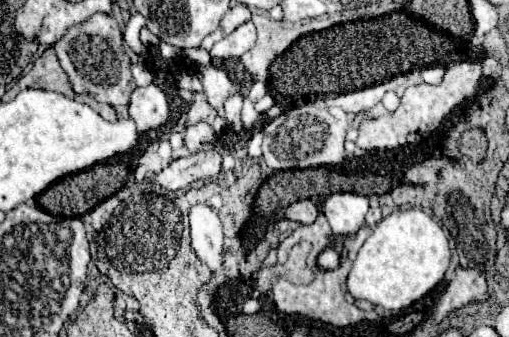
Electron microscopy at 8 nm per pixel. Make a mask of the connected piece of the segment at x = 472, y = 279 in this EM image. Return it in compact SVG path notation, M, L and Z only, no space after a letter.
M457 268L455 278L447 284L445 292L439 296L435 308L435 320L443 320L451 310L461 308L473 300L487 298L487 284L485 276L473 268Z

